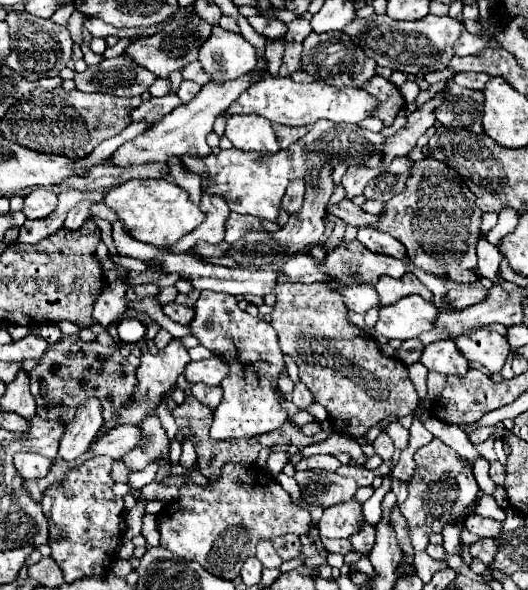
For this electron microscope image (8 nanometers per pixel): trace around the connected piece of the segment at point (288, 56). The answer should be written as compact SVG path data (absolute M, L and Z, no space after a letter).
M285 41L285 45L287 45L287 49L285 49L281 71L279 71L281 77L289 77L295 71L301 71L301 45L299 43L287 43L287 41Z

